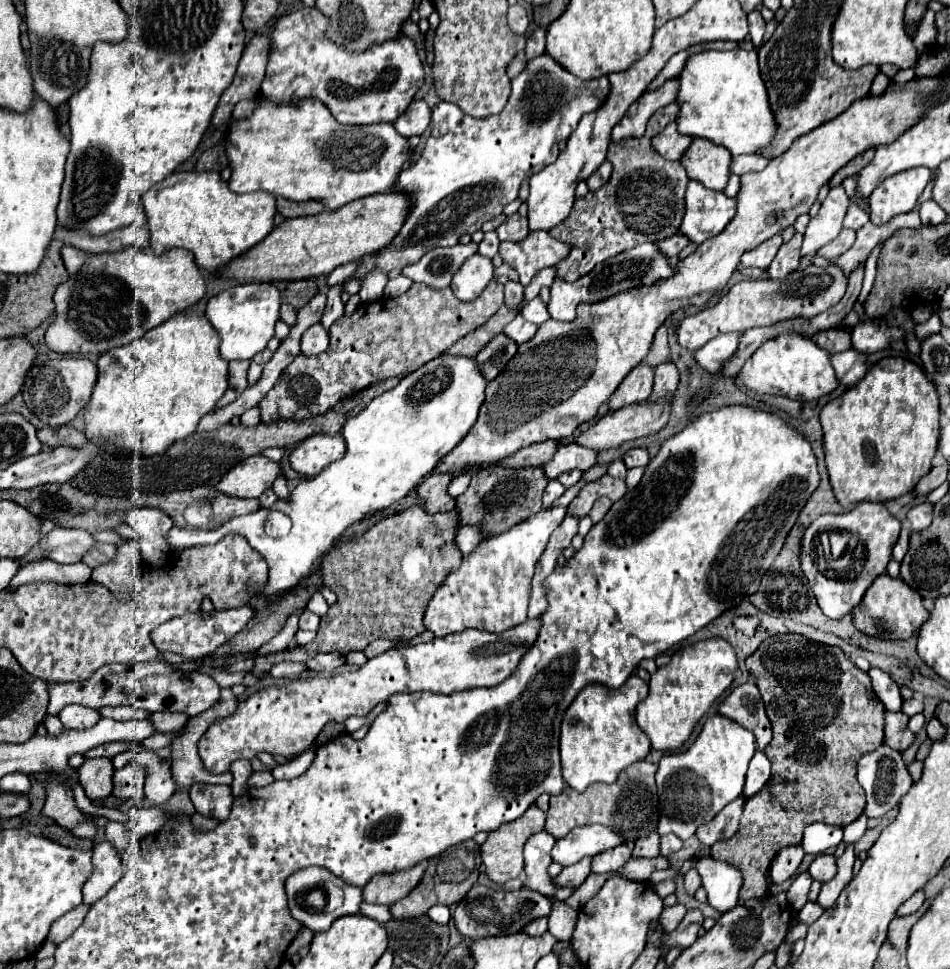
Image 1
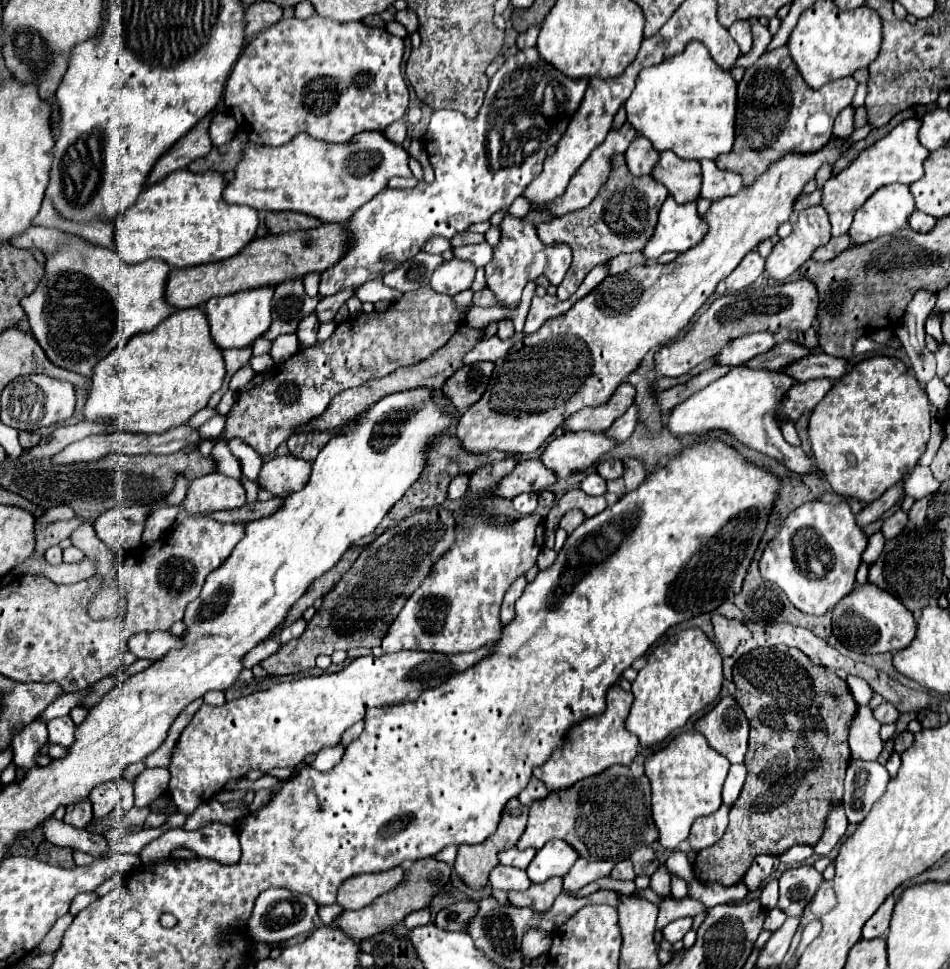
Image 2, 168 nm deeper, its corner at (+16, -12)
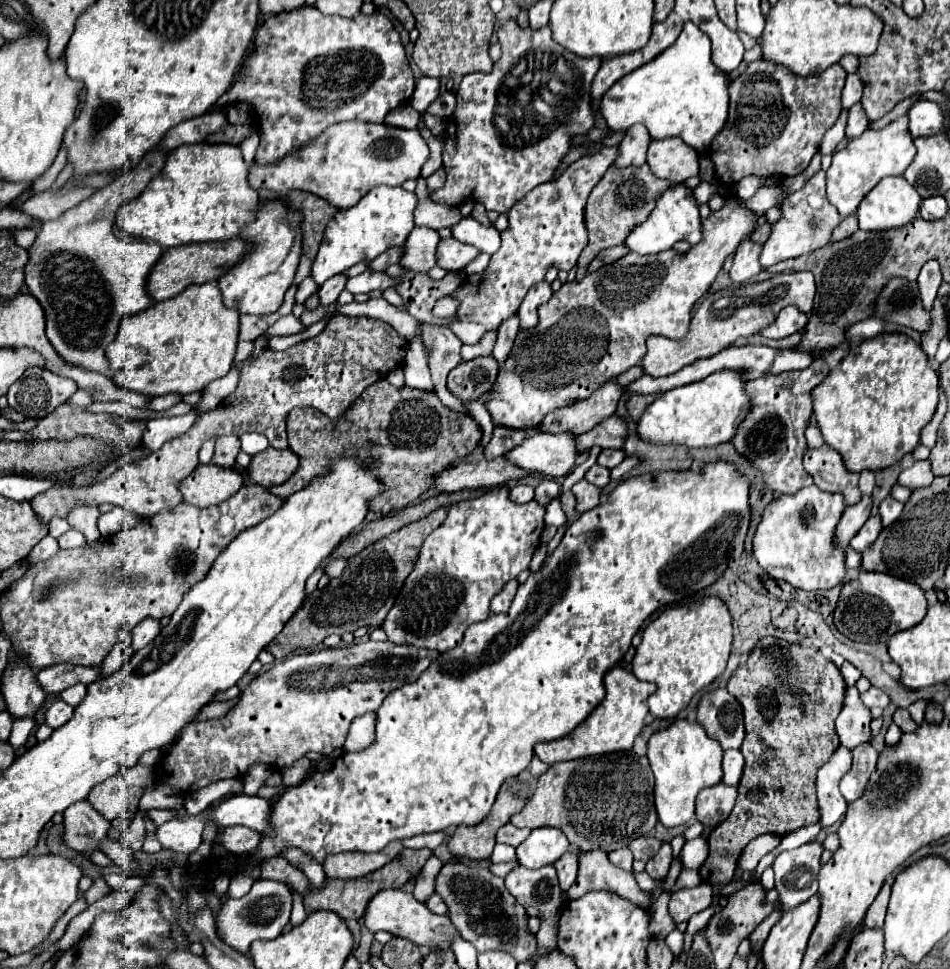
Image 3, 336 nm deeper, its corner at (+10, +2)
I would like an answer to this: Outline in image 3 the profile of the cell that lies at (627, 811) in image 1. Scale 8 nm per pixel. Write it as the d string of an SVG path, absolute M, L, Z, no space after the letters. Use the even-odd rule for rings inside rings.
M618 751L600 757L586 757L576 761L554 763L546 773L538 779L538 789L524 805L522 811L510 817L510 823L516 827L556 827L560 829L572 847L582 851L602 849L606 853L628 847L634 837L646 835L656 823L658 815L654 813L654 775L650 773L650 765L646 757L638 757L634 751Z

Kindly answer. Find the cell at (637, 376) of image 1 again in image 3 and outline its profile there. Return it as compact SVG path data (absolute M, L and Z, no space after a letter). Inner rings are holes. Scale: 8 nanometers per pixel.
M608 381L606 385L598 387L590 397L576 401L570 407L556 409L554 413L550 413L550 417L546 415L544 421L538 425L538 431L554 433L554 435L586 433L586 429L592 429L606 417L614 415L622 393L624 393L624 387L620 387L614 381Z

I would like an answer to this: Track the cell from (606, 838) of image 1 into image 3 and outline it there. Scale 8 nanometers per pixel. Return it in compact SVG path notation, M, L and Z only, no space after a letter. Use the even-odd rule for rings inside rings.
M540 827L532 829L530 835L516 847L518 863L528 869L538 869L542 865L552 865L558 857L568 851L570 843L558 829Z

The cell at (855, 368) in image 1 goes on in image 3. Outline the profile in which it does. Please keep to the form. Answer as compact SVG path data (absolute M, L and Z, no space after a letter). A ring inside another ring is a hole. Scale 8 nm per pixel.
M816 357L810 367L802 371L786 371L780 375L766 375L746 383L746 395L750 397L750 411L738 425L732 443L736 451L746 457L756 471L764 475L766 487L778 495L792 495L802 487L812 485L810 473L802 465L802 457L808 449L804 431L810 425L812 397L810 391L820 385L830 373L824 357Z

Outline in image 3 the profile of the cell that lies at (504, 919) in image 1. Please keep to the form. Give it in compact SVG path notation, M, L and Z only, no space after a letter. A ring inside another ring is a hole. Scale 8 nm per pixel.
M434 893L434 895L430 895L426 901L424 901L424 905L432 911L432 913L436 913L436 915L444 915L446 913L446 905L444 905L444 901Z

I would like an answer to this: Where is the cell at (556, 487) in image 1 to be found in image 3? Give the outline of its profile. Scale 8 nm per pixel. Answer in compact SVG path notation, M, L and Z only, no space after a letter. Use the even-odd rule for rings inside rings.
M518 483L510 489L510 501L514 501L514 503L528 503L532 499L534 499L534 489L530 485Z

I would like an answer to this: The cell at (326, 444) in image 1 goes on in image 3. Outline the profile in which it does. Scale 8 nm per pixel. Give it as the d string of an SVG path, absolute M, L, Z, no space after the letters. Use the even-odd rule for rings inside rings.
M268 447L262 453L252 455L252 461L246 469L246 475L262 487L282 485L296 469L298 457L290 449L274 449Z

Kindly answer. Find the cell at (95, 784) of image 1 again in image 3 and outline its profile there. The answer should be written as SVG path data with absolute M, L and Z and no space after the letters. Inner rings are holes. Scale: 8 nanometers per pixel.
M78 801L64 811L62 841L78 853L90 855L98 849L98 843L106 839L110 823L96 813L88 801Z

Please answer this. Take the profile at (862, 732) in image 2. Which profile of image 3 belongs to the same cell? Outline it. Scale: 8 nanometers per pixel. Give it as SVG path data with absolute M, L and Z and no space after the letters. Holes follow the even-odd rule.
M846 687L844 703L840 709L840 715L836 717L836 733L840 739L840 745L846 749L854 749L856 745L862 745L870 737L870 709L866 709L858 701L860 693L856 687Z

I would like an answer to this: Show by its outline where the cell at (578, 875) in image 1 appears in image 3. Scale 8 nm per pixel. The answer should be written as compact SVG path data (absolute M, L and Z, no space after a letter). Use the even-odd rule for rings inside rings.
M518 865L518 869L506 875L506 889L516 897L516 901L526 909L528 915L540 919L540 931L536 933L538 945L556 945L556 935L558 935L556 927L562 909L562 889L558 885L554 865L544 865L540 869L526 869Z

